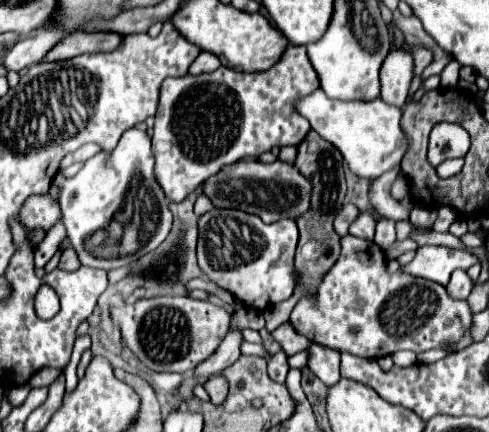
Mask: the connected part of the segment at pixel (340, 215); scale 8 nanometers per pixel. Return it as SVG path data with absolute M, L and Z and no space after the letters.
M345 204L345 206L341 208L341 212L337 212L337 220L333 220L333 228L335 228L335 232L337 232L339 236L345 236L349 224L357 218L357 214L359 214L359 208L357 208L357 206L353 206L353 204Z

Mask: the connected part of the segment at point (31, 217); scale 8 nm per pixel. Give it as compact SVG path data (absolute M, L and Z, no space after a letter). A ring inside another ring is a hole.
M37 194L25 200L21 206L19 222L25 230L43 230L49 232L61 220L61 212L57 212L57 200L47 194Z

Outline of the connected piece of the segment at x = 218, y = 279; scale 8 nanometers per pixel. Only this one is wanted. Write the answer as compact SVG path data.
M213 208L199 218L199 268L217 286L233 292L245 306L265 310L293 296L293 256L297 238L299 232L293 220L265 224L259 216L241 210Z

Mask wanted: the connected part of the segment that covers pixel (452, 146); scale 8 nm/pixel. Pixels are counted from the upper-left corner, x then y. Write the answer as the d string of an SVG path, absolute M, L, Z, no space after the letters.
M439 122L437 126L433 126L427 150L427 158L433 166L439 166L447 158L463 158L467 150L469 134L461 126L449 122Z

